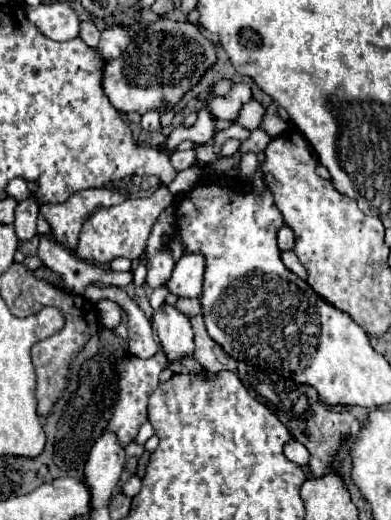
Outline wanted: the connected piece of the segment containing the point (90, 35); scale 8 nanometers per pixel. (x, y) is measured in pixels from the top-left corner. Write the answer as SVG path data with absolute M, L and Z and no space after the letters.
M83 21L83 23L81 23L81 39L83 39L91 49L95 49L95 51L99 51L99 37L101 37L101 33L99 33L99 29L95 27L93 21Z

